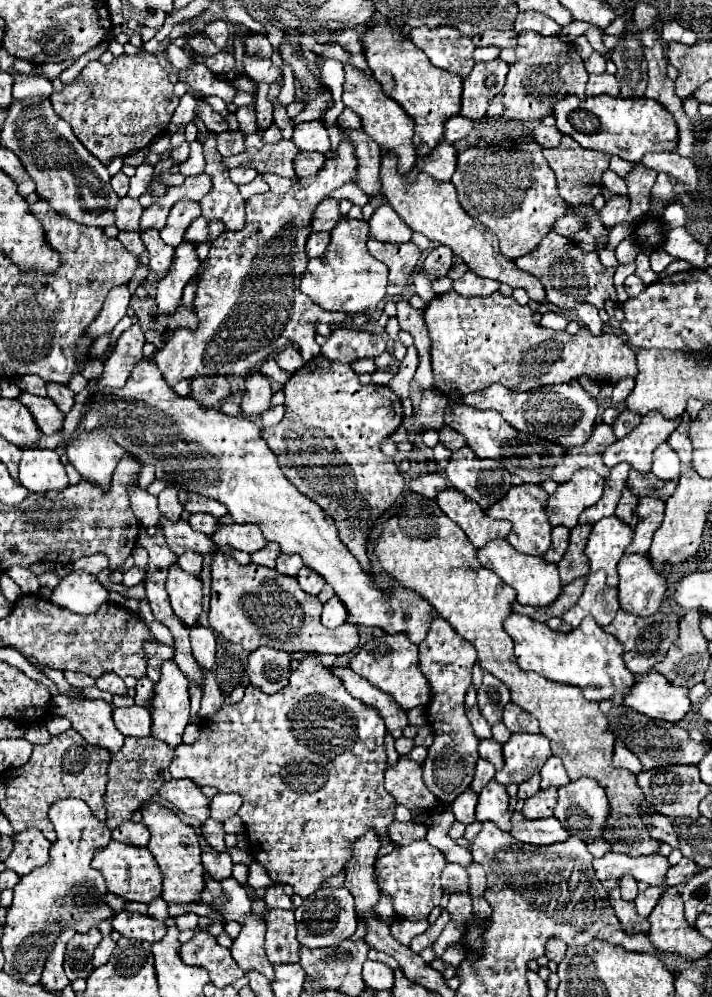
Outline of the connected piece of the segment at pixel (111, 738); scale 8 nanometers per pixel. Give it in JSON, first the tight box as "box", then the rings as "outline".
{"box":[52,695,124,753],"outline":[[[58,695],[52,697],[52,713],[70,719],[72,727],[90,745],[118,753],[124,743],[124,735],[112,721],[112,705],[108,705],[104,699],[86,699],[72,703],[66,695]]]}

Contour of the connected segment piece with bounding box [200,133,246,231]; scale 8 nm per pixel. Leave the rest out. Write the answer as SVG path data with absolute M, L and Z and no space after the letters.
M206 133L204 157L206 173L212 177L212 191L200 201L202 215L208 219L222 219L228 231L240 231L244 227L244 197L228 177L228 167L222 163L222 155L216 149L216 133Z

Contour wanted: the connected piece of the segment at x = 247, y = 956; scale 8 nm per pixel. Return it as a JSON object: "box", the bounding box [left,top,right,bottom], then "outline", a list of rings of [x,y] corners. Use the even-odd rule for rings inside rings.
{"box":[230,913,274,981],"outline":[[[250,913],[246,925],[242,927],[230,951],[234,961],[242,967],[244,973],[258,971],[268,981],[274,981],[274,969],[272,963],[266,959],[266,951],[264,951],[264,933],[266,933],[266,923]]]}

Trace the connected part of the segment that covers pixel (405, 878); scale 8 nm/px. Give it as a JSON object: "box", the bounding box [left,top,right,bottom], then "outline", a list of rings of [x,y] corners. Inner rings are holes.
{"box":[374,841,446,921],"outline":[[[414,841],[406,847],[396,847],[390,855],[378,857],[374,871],[380,887],[380,895],[392,899],[396,917],[410,921],[426,921],[430,911],[440,905],[444,889],[440,885],[440,873],[446,867],[444,855],[428,841]]]}

